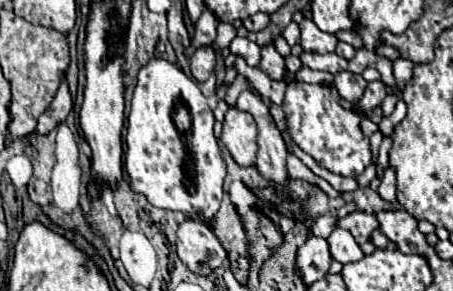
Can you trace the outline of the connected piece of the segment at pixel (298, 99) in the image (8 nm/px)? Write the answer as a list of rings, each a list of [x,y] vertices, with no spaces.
[[[303,81],[287,83],[283,111],[293,135],[293,141],[309,153],[321,167],[343,177],[359,177],[371,159],[347,159],[347,123],[355,125],[361,121],[359,115],[349,113],[339,105],[337,89],[327,89],[323,85],[309,85]]]

